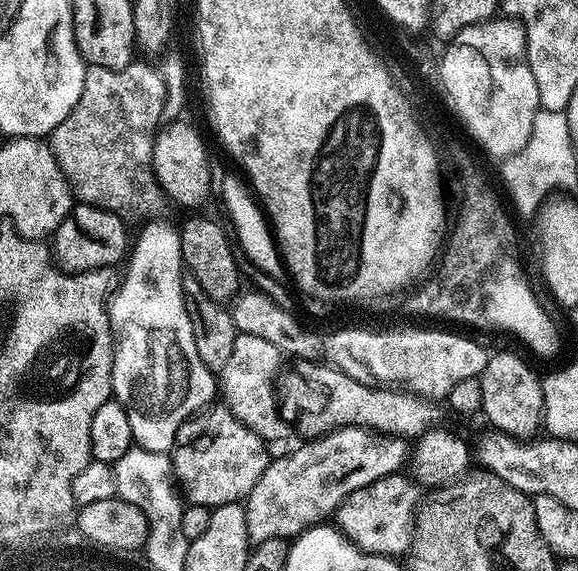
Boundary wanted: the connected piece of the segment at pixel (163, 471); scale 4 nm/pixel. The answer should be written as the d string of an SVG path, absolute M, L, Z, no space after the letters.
M135 446L130 448L128 454L124 454L124 458L120 458L112 467L117 495L134 496L134 500L142 500L139 510L146 515L149 535L154 538L159 536L162 540L179 539L182 531L184 500L176 487L171 457L165 452L144 450Z

